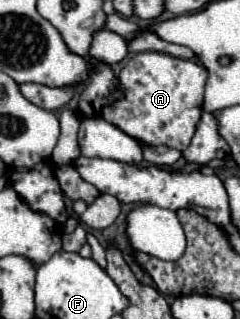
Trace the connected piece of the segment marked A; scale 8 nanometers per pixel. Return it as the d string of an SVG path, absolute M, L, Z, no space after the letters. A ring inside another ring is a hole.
M155 51L137 53L121 69L117 81L121 95L101 109L101 119L143 145L167 145L179 151L187 149L203 113L201 105L207 69L201 63Z

